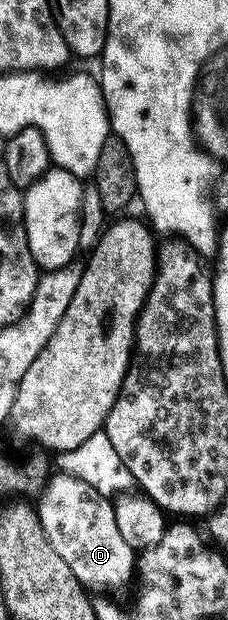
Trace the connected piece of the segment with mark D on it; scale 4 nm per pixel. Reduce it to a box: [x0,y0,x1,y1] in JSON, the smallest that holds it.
[38,473,134,589]

